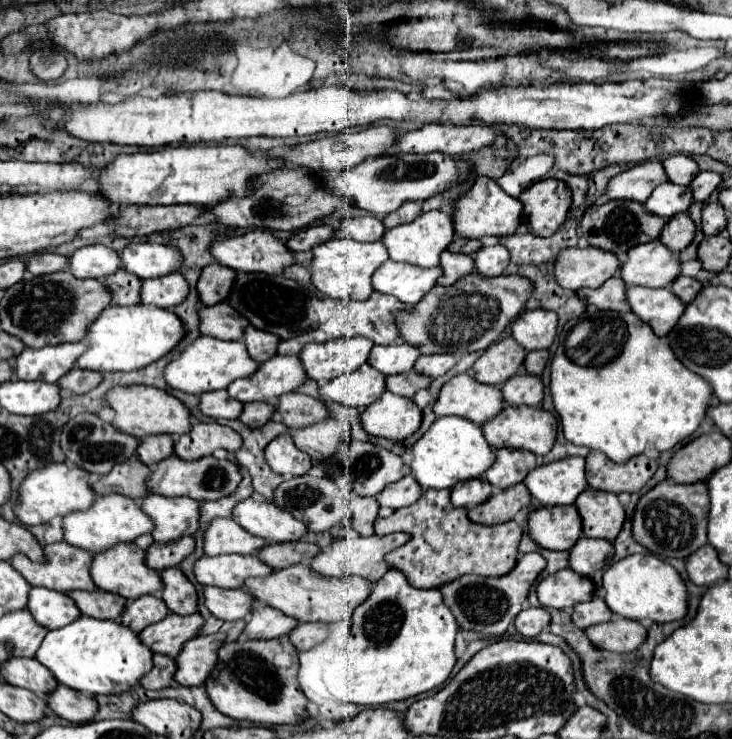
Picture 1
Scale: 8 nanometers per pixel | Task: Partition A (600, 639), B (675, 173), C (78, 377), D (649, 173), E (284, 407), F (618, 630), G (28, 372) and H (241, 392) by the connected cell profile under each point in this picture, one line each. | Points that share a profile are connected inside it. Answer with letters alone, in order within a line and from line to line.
A F
B
C
D
E
G
H

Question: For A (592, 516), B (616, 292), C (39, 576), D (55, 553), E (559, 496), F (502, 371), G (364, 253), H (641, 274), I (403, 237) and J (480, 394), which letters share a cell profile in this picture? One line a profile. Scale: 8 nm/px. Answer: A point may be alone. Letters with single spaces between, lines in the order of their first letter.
A
B
C D
E
F
G
H
I
J

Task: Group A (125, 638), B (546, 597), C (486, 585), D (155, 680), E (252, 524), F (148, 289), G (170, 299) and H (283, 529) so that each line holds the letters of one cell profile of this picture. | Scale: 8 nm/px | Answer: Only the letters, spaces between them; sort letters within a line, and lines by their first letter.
A
B
C
D
E H
F G

